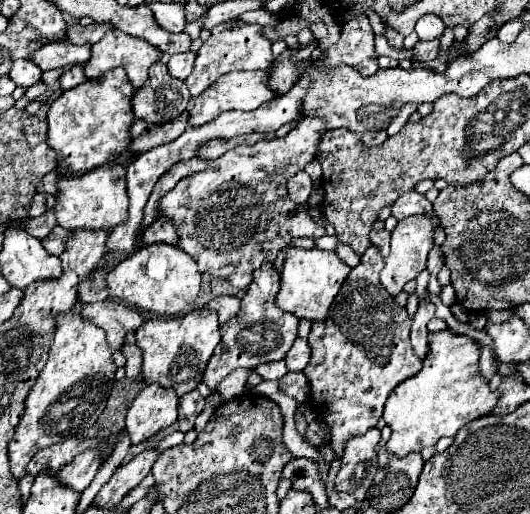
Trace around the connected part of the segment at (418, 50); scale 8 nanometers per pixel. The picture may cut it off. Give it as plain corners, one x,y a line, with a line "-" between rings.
439,40
437,42
417,42
413,46
413,62
431,62
437,56

